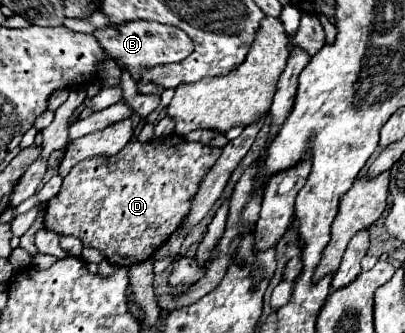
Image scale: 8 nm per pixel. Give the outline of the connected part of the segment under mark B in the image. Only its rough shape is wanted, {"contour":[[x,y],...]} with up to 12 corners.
{"contour":[[150,21],[106,25],[94,33],[132,79],[186,59],[192,39]]}

